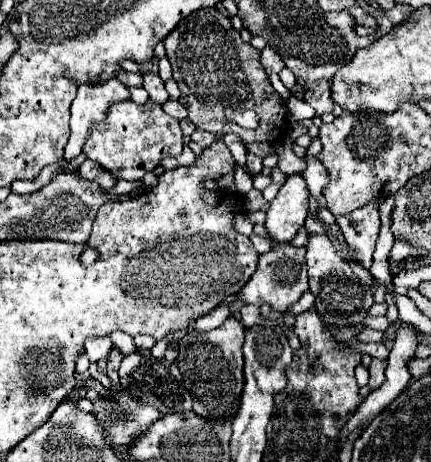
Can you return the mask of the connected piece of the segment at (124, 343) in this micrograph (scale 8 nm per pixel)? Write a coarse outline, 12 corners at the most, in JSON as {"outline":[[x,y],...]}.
{"outline":[[113,331],[111,341],[121,351],[129,355],[135,351],[133,337],[123,331]]}

